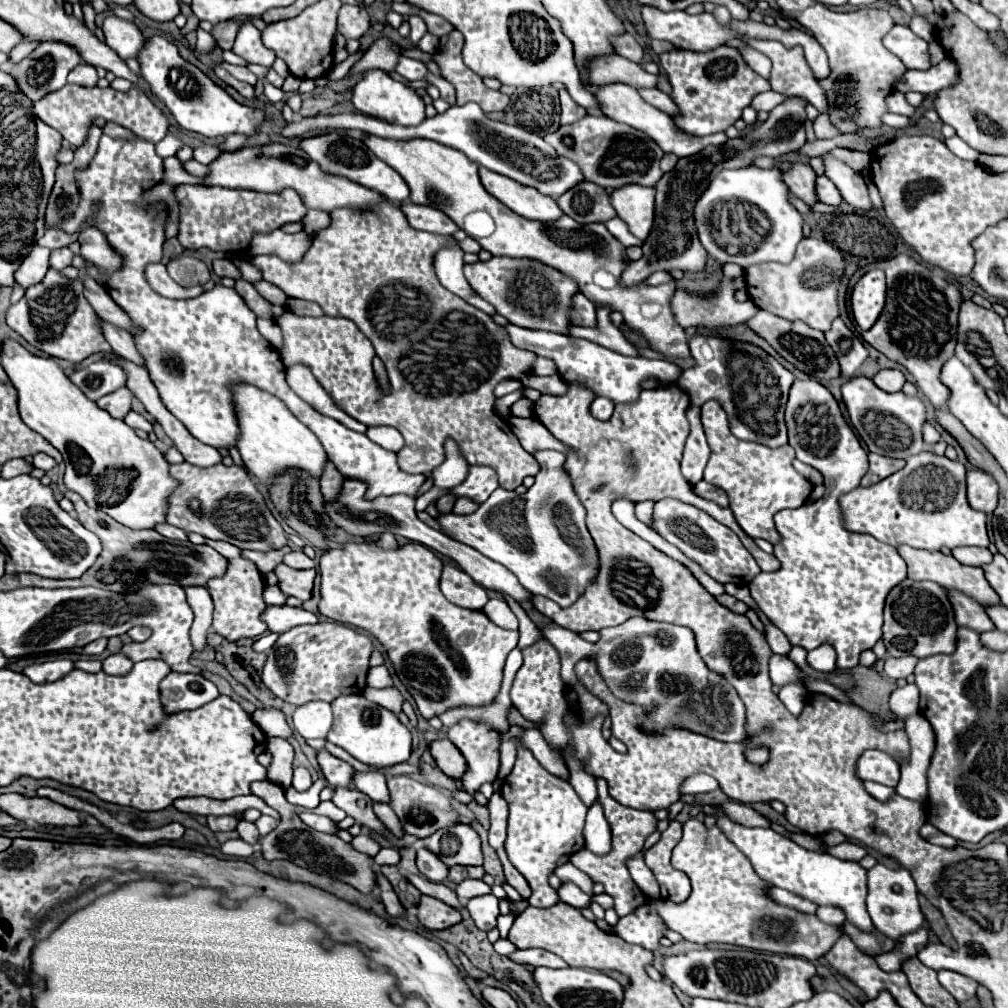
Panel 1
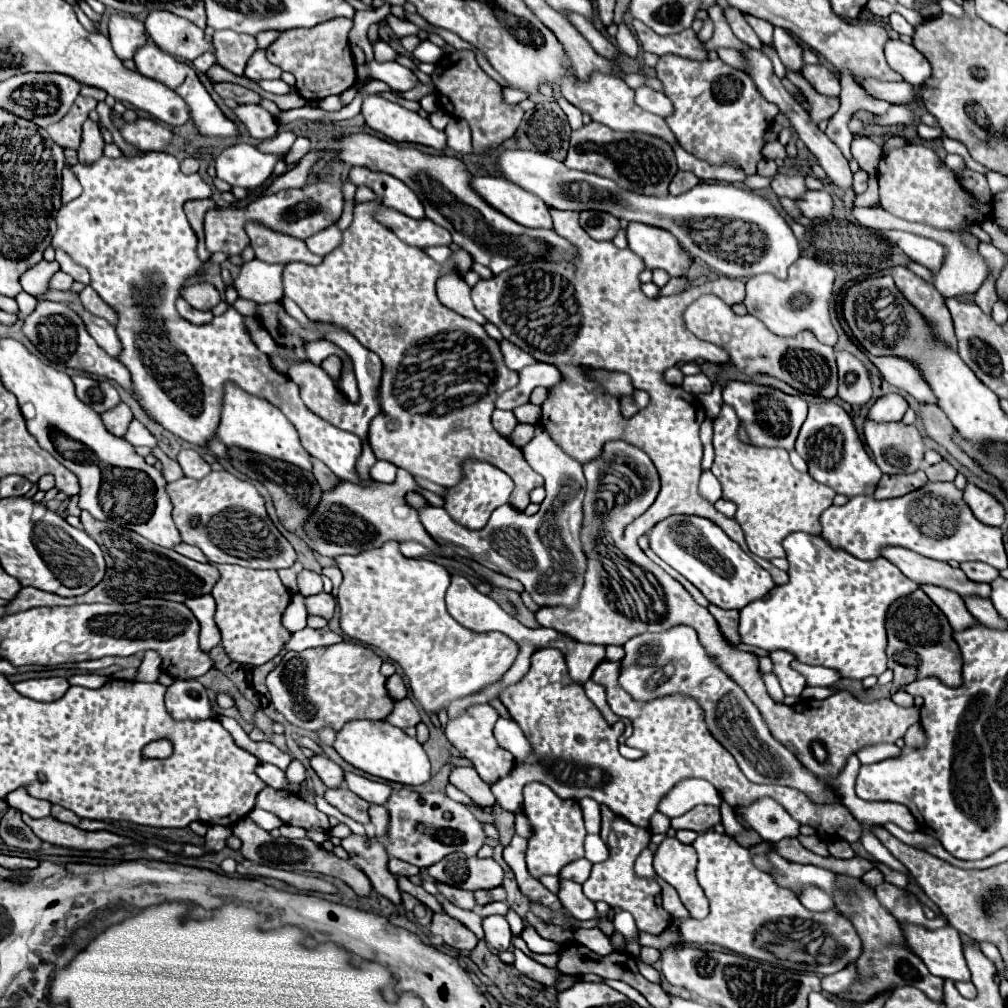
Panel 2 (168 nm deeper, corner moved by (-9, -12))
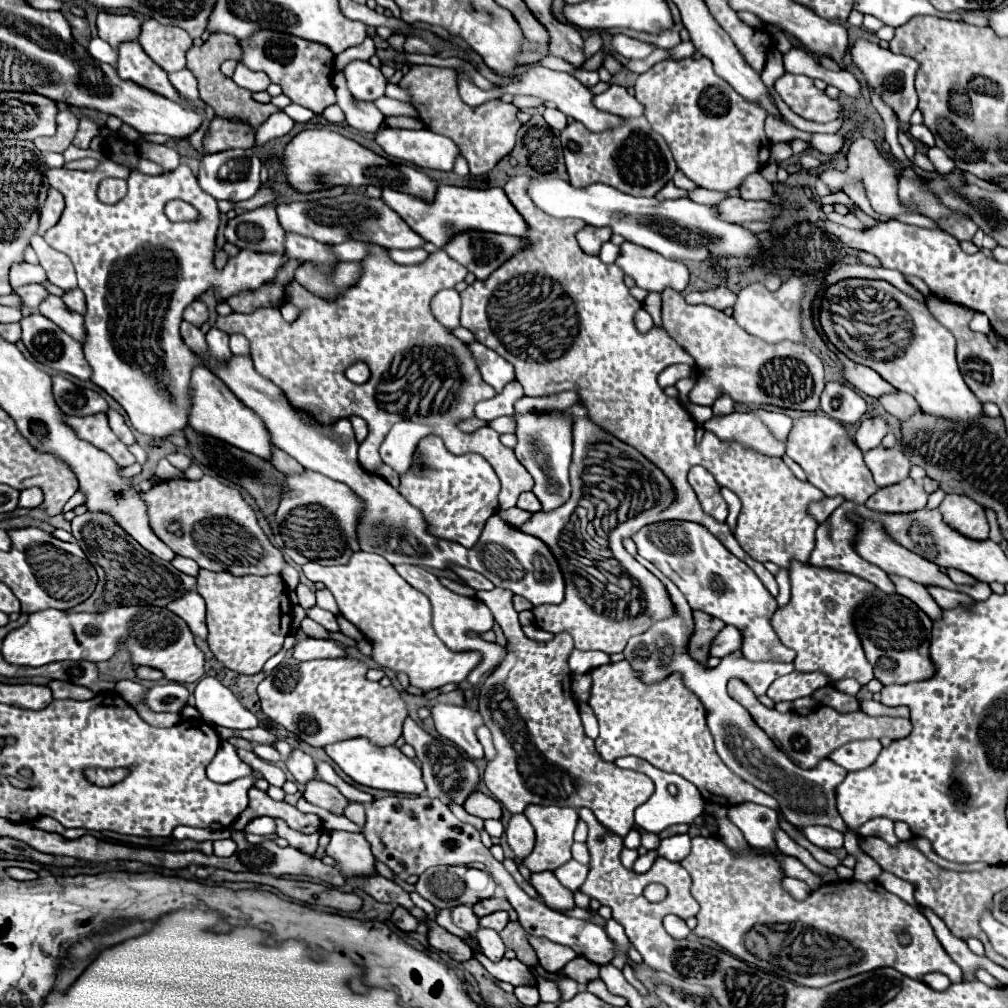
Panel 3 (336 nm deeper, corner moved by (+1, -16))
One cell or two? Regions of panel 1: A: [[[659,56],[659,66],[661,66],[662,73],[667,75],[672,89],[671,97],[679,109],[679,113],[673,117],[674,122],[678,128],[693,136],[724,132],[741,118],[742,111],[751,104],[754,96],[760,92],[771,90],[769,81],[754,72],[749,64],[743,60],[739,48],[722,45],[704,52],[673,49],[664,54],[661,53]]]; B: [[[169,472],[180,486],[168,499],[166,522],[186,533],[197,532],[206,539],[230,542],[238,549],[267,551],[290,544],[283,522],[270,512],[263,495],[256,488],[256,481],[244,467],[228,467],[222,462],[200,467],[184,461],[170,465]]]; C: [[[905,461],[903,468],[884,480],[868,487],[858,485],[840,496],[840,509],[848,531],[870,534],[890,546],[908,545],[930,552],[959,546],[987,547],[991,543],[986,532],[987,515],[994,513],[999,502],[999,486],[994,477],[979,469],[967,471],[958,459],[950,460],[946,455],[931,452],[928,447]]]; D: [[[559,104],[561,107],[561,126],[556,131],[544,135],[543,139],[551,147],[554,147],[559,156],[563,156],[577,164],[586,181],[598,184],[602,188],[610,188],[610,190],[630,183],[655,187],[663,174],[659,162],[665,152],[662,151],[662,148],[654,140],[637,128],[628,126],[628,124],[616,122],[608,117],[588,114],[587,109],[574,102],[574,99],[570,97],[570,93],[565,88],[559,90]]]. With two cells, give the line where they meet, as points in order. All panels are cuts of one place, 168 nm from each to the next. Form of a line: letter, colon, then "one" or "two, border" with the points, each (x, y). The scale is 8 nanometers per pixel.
A: one
B: one
C: two, border (967, 471), (965, 475), (967, 503), (973, 509), (982, 511), (986, 515)
D: two, border (588, 114), (572, 123), (561, 125)

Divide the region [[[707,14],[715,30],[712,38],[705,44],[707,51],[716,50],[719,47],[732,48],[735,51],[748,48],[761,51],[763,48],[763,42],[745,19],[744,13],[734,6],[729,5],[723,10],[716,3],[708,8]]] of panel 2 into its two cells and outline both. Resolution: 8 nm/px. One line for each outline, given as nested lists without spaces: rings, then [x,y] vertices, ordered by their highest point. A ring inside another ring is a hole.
[[[717,3],[712,5],[708,8],[707,14],[711,18],[715,30],[712,38],[705,44],[707,51],[716,50],[719,47],[732,48],[735,51],[743,51],[749,48],[747,44],[741,42],[741,40],[733,35],[721,6],[718,6]]]
[[[729,5],[723,10],[723,14],[736,38],[747,44],[747,47],[761,51],[763,42],[757,34],[755,34],[753,28],[751,28],[751,25],[745,19],[744,13],[734,8],[734,6]]]

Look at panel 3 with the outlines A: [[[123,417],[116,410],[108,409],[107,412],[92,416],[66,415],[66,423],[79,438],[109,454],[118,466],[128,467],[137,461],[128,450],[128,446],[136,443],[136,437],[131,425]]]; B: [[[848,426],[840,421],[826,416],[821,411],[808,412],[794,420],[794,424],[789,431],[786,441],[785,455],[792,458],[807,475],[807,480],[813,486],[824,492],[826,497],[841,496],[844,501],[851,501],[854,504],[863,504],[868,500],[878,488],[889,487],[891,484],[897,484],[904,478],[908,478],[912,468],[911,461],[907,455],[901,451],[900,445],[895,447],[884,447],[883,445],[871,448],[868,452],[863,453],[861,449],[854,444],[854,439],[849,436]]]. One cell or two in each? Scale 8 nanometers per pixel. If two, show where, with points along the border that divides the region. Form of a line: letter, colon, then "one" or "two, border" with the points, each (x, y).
A: two, border (106, 412), (110, 429), (127, 446)
B: two, border (863, 453), (864, 463), (878, 487)

